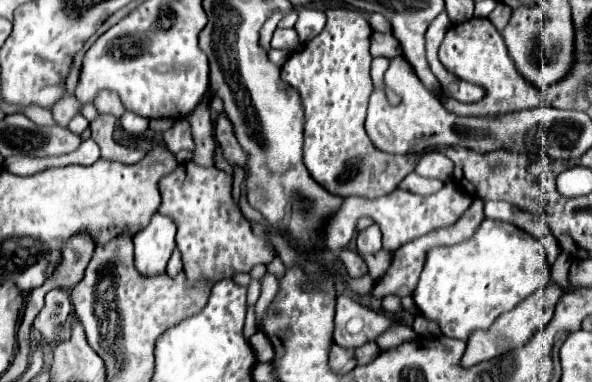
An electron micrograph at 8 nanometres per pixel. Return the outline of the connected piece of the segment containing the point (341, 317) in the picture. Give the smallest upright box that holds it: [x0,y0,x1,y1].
[334,296,396,348]

